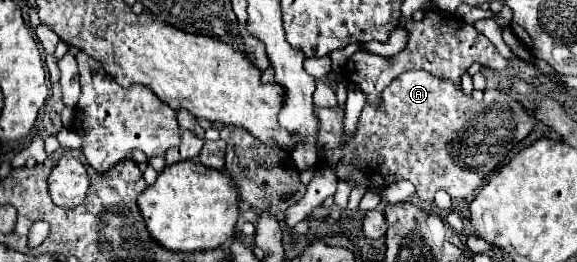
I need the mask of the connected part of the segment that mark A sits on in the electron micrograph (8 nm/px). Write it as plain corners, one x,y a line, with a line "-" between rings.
406,71
402,73
390,87
386,87
380,95
382,105
366,105
360,113
358,127
354,135
344,133
344,109
328,109
314,107
314,113
320,121
320,129
316,135
318,163
320,167
332,167
340,181
350,183
352,187
362,185
366,189
384,189
402,179
410,181
416,187
416,195
420,201
434,201
434,193
444,189
452,199
464,199
474,195
490,177
490,173
498,171
504,157
524,139
536,125
536,117
528,111
520,101
512,99
504,91
486,89
484,101
476,103
470,95
462,93
462,87
448,81
438,79
426,71

